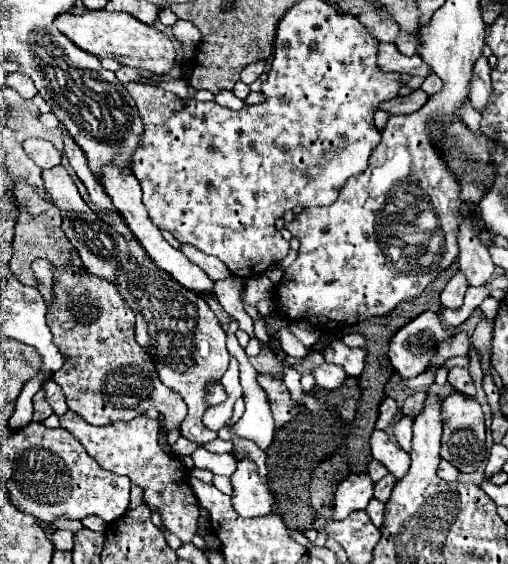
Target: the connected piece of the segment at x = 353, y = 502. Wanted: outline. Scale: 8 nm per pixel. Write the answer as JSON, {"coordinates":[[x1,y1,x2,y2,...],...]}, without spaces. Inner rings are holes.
{"coordinates":[[356,474,350,476,346,480,342,480,336,488,336,500,334,500,334,508,332,508,332,516,328,520,322,522,317,539,313,542,315,546,324,546,326,542,326,534,324,528,328,522,336,522,336,520,344,520,350,512,354,510,364,510,368,500,374,496,372,494,372,482,366,474]]}

